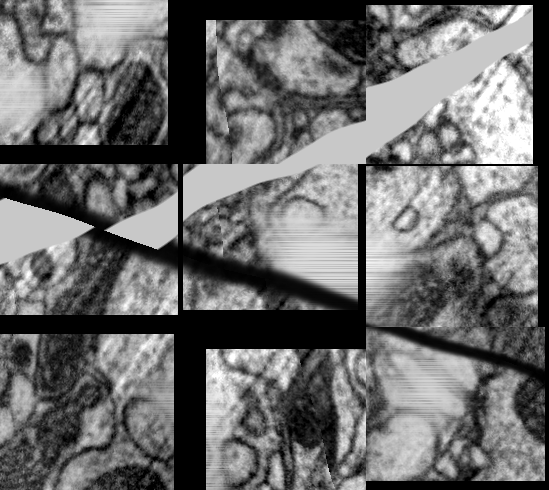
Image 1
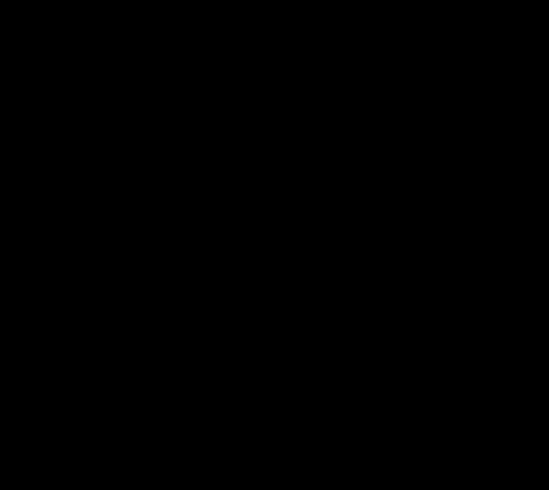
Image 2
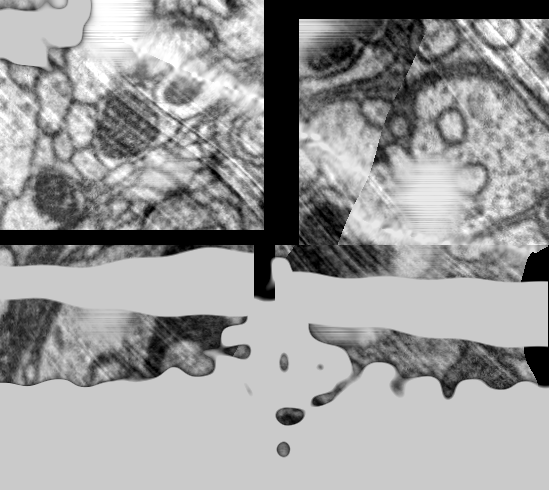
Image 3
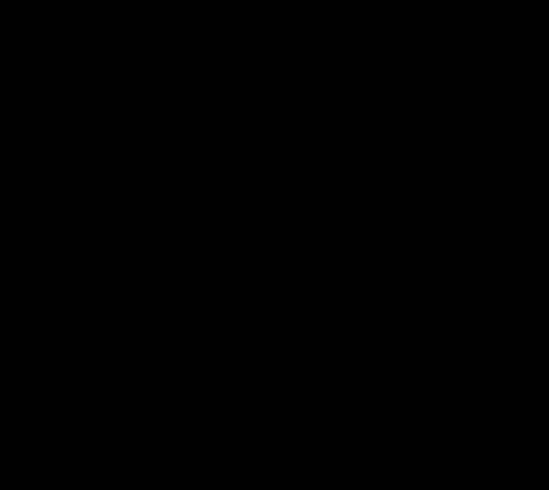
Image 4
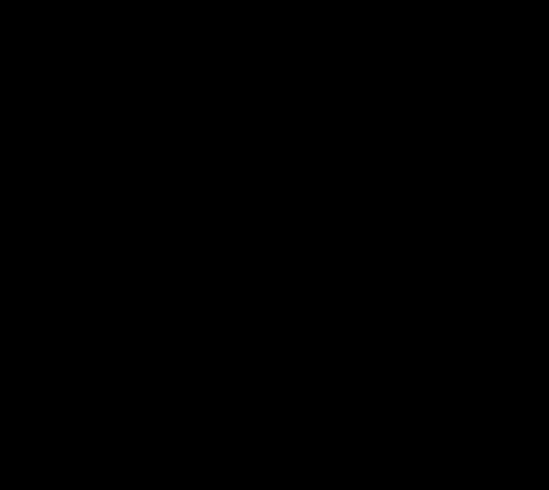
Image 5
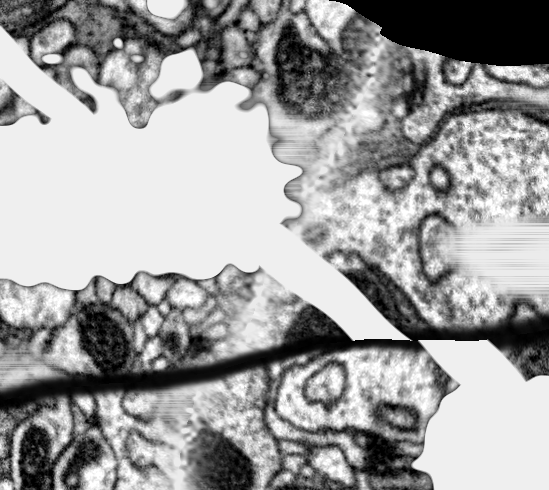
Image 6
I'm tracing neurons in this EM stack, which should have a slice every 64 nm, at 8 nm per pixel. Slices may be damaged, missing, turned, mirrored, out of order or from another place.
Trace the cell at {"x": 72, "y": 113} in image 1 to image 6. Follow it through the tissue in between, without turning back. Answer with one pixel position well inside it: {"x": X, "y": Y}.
{"x": 104, "y": 289}

